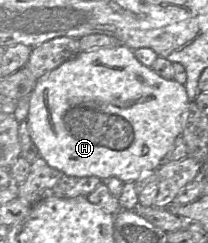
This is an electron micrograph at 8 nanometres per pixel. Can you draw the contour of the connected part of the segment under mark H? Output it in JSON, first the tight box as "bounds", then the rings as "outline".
{"bounds":[27,45,189,182],"outline":[[[116,45],[114,47],[103,47],[100,49],[81,52],[76,57],[66,61],[58,68],[52,70],[39,80],[31,93],[27,123],[31,139],[38,148],[40,156],[46,163],[68,176],[88,177],[96,176],[102,180],[107,178],[119,178],[122,182],[136,182],[149,172],[156,172],[164,158],[171,150],[175,139],[182,134],[187,121],[189,98],[185,84],[174,80],[166,80],[160,77],[151,67],[141,64],[135,57],[134,52],[127,46]]]}

